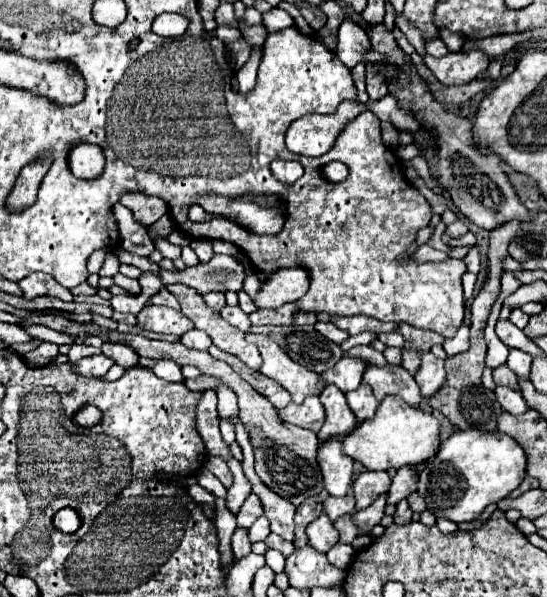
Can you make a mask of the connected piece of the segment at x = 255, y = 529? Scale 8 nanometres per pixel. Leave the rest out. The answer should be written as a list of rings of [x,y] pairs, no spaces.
[[[260,516],[260,518],[250,526],[250,530],[248,530],[250,542],[260,542],[260,540],[264,540],[268,534],[270,534],[270,526],[268,526],[266,516]]]

